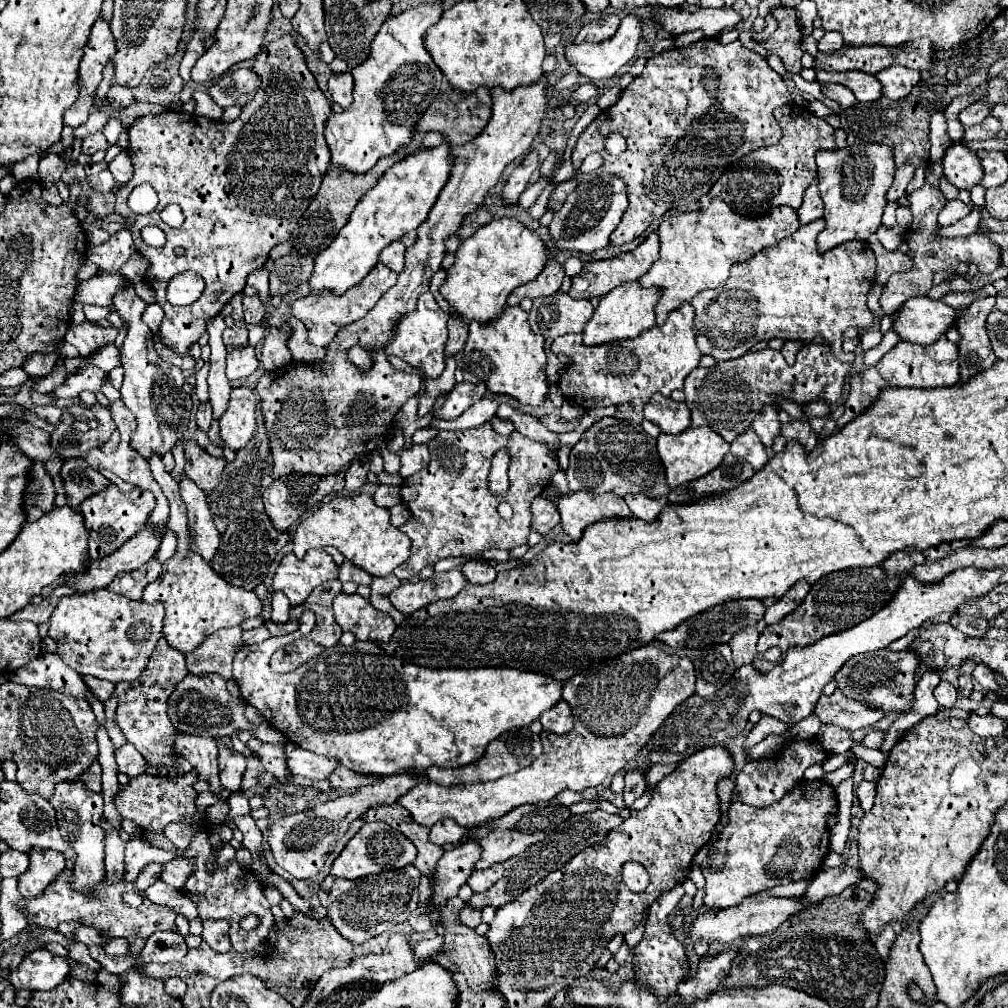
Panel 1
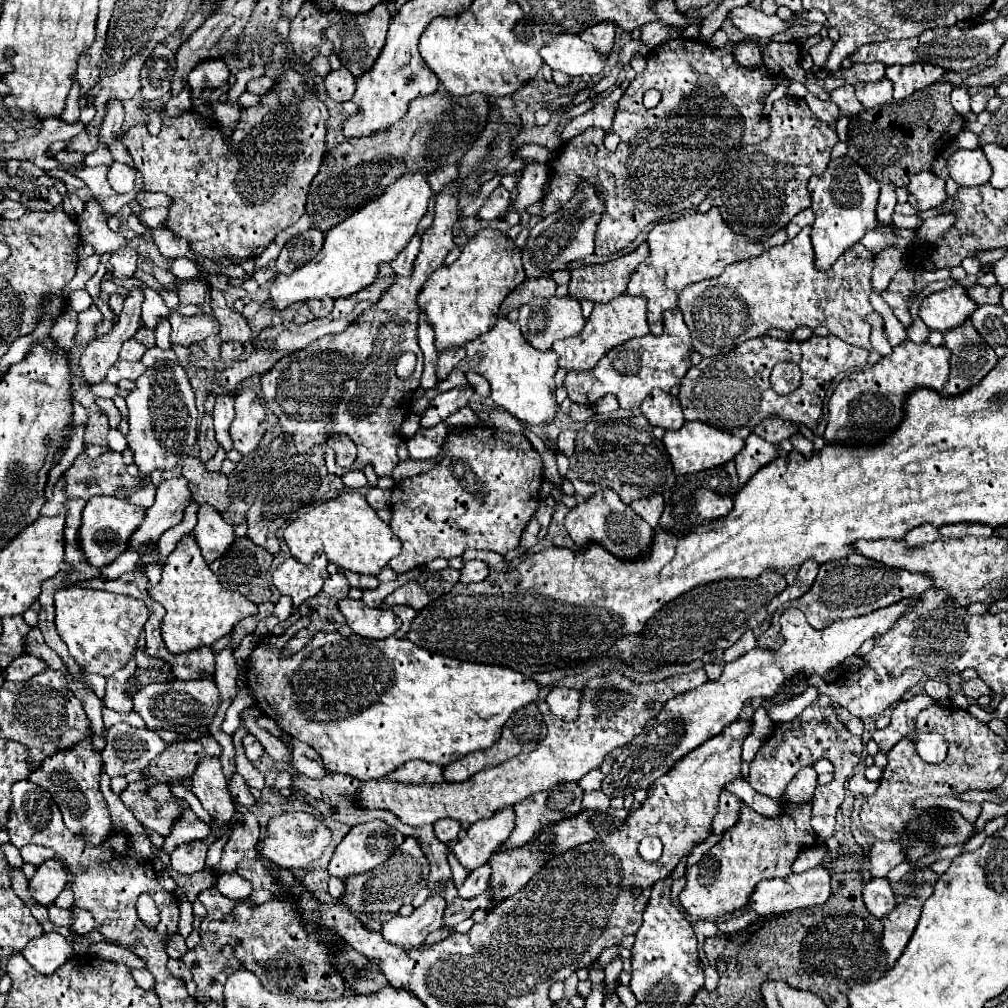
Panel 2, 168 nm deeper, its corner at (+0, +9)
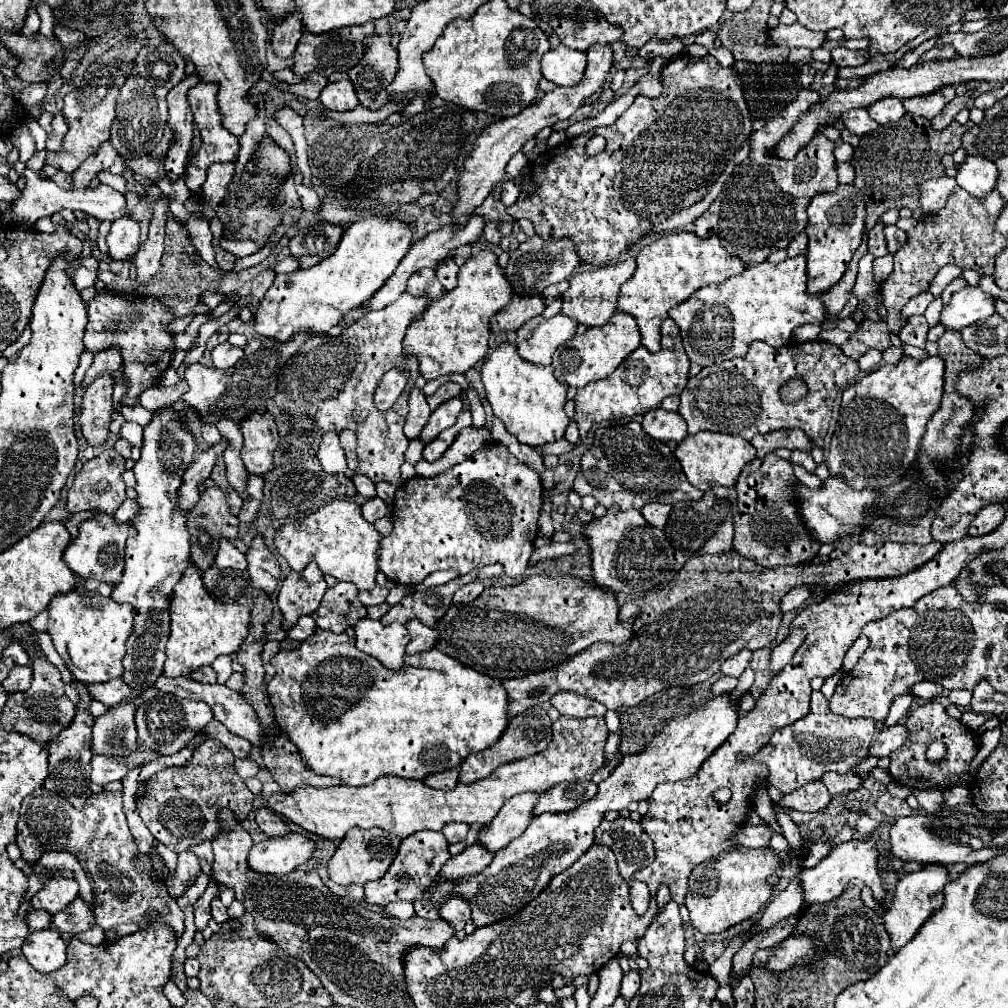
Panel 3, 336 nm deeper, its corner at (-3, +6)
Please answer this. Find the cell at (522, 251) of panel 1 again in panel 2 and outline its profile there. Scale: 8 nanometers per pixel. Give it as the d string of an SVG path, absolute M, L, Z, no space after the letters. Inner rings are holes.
M484 228L468 238L458 260L432 272L418 294L420 310L424 310L430 316L430 324L434 324L438 352L462 346L474 340L474 336L494 328L502 300L522 284L522 280L526 280L522 248L518 248L512 238L494 228Z

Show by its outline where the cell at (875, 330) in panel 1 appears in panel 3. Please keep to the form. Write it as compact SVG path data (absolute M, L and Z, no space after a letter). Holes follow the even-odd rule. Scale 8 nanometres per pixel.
M875 225L871 231L869 231L869 237L867 237L867 247L869 247L869 253L873 257L883 257L887 255L887 243L885 243L885 235L883 235L883 225Z

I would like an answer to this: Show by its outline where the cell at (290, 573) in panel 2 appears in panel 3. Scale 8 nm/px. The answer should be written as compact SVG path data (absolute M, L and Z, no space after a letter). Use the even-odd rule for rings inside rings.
M309 563L301 573L291 571L277 593L277 605L283 613L281 627L285 631L295 627L301 615L313 615L323 599L327 583L315 565L317 563Z

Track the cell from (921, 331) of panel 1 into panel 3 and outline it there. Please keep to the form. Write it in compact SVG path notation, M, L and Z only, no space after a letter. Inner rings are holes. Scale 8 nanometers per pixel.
M965 287L953 293L949 305L943 307L941 323L947 329L961 331L963 327L987 319L995 313L995 297L979 287Z

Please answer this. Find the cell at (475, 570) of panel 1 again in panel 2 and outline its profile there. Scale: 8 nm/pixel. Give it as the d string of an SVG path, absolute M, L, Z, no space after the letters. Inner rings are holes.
M470 560L470 562L464 562L460 580L466 582L466 584L468 582L482 582L482 580L486 580L486 576L488 576L486 562L482 562L482 560Z

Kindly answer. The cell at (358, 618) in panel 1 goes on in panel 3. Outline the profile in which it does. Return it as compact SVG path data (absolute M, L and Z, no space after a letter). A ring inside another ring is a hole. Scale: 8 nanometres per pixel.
M363 619L355 625L355 645L359 651L381 661L383 667L397 671L403 667L405 647L409 643L409 631L401 623L381 625L373 619Z

